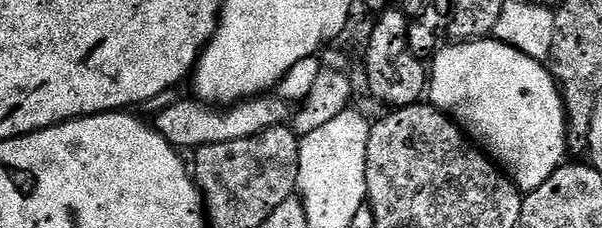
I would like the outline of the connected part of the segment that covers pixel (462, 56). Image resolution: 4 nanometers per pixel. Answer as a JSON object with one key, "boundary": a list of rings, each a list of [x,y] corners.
{"boundary":[[[494,38],[451,42],[440,47],[429,64],[429,100],[451,117],[482,151],[526,194],[537,190],[564,163],[567,152],[567,111],[550,67],[542,59],[528,56]]]}

